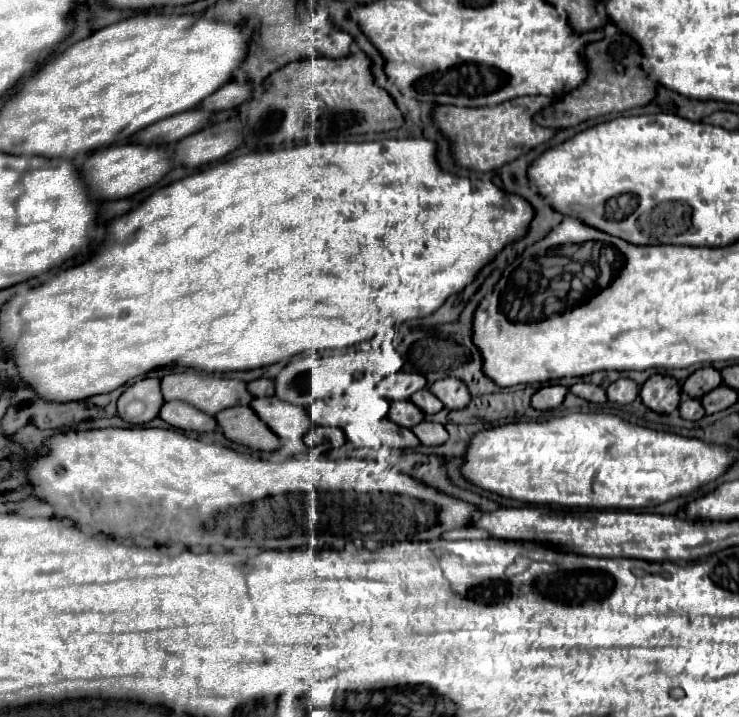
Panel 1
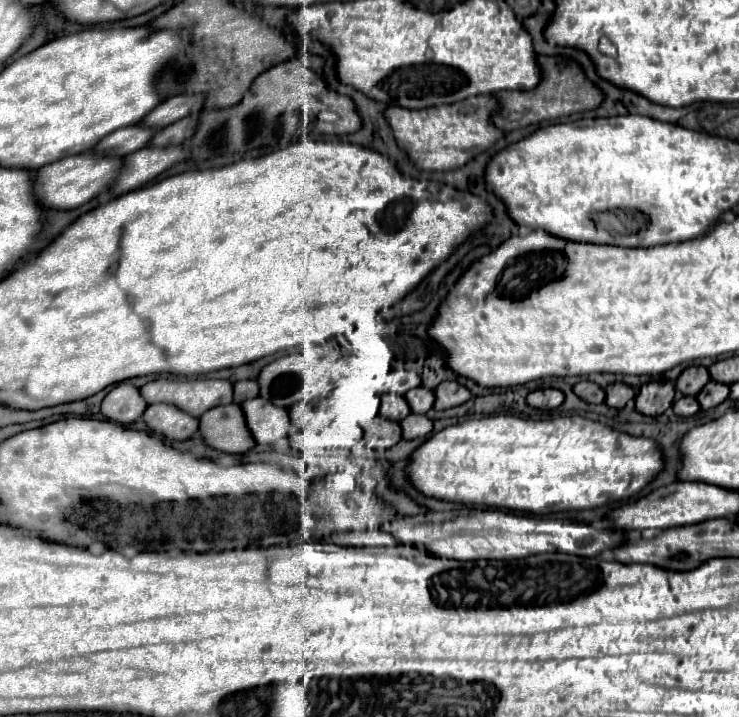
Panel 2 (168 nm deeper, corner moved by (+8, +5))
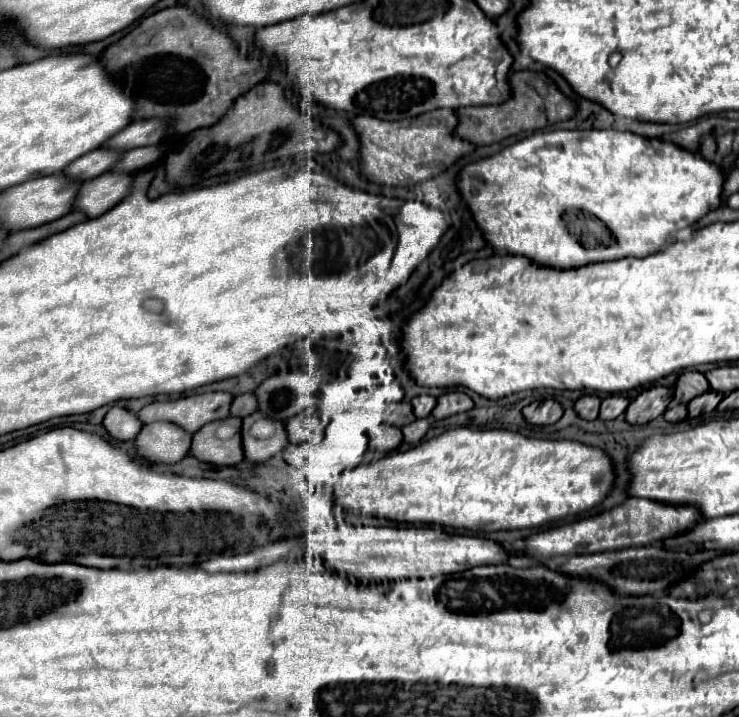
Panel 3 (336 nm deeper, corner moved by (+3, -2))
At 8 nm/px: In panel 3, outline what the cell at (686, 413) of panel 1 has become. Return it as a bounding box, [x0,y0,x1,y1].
[664,404,688,423]

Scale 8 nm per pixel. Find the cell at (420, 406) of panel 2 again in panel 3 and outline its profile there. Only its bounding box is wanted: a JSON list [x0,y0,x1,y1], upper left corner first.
[411,394,437,418]

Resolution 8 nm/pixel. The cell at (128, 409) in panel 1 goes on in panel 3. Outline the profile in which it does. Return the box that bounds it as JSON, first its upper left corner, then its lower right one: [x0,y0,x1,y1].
[103,406,143,442]

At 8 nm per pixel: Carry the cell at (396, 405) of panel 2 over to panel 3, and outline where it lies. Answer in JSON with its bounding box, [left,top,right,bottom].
[385,402,415,428]

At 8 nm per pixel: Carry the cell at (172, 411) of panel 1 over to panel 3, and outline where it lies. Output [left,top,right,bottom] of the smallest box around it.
[135,422,191,464]

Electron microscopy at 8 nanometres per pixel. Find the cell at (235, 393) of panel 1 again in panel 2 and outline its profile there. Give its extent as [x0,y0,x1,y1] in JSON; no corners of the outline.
[140,377,232,417]

